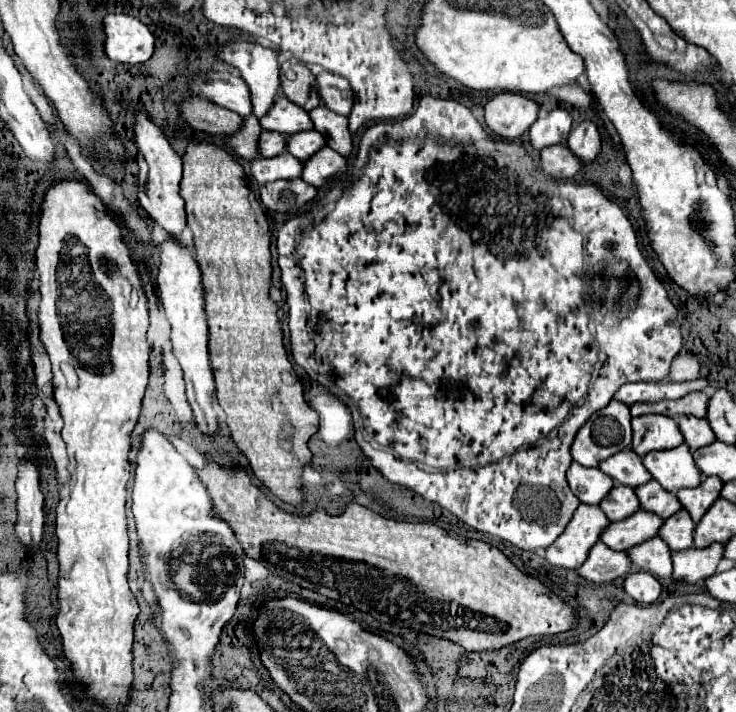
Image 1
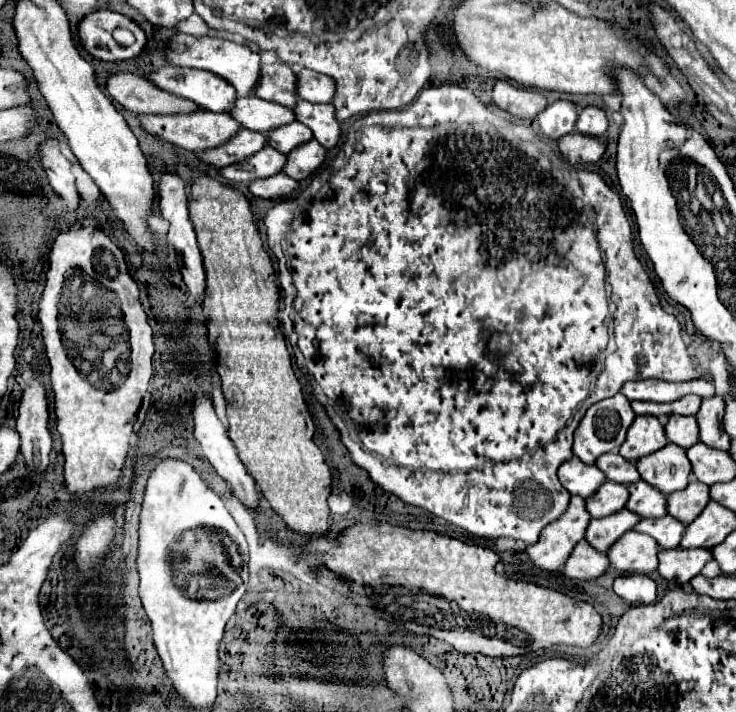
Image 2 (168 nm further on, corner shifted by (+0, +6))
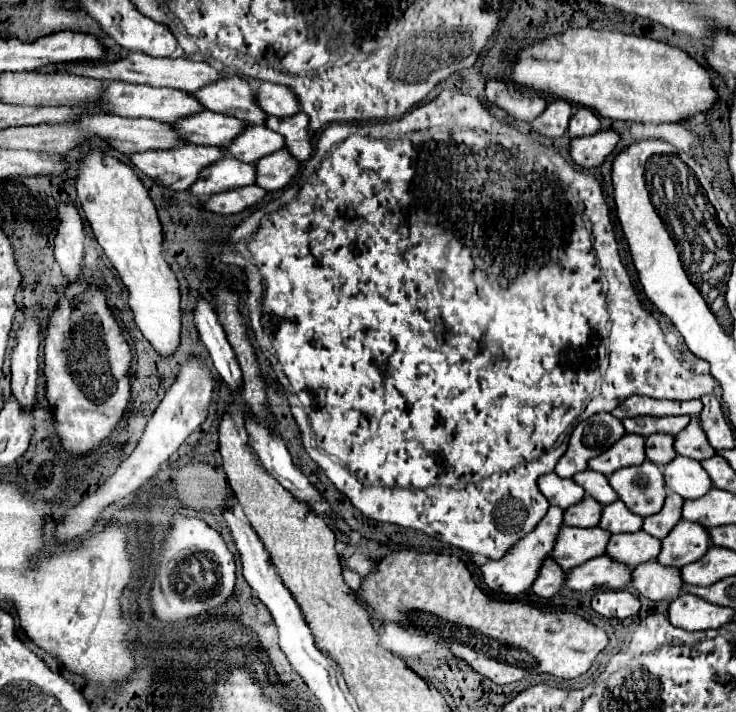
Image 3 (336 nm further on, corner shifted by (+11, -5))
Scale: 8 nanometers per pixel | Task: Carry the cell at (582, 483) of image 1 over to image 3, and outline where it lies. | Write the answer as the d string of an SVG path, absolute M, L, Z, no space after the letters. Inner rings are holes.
M554 472L540 476L538 488L552 506L558 506L562 510L584 498L584 488L580 488L572 478L560 478Z

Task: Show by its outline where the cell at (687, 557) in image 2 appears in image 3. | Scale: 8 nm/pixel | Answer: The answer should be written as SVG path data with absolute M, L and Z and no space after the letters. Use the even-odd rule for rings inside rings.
M650 560L632 568L632 586L648 600L664 600L676 598L682 582L678 568L668 568Z

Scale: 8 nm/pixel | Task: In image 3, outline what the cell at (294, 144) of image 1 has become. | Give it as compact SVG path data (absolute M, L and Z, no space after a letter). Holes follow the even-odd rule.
M246 124L246 128L224 146L224 154L236 158L240 162L254 164L260 156L268 156L268 152L276 152L284 148L284 138L278 132L272 132L264 126Z

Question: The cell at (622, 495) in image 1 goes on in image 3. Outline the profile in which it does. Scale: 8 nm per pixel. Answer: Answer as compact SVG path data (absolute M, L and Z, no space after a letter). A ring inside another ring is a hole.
M584 496L582 502L564 510L564 524L592 528L600 522L600 512L602 512L602 506L596 504L596 500L592 500L590 496Z

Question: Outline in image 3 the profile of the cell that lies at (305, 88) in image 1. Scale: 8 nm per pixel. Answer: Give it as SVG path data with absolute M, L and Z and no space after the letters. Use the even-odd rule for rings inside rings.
M226 76L216 80L196 92L190 92L206 110L234 116L248 124L262 124L266 120L264 112L252 104L252 88L240 76Z

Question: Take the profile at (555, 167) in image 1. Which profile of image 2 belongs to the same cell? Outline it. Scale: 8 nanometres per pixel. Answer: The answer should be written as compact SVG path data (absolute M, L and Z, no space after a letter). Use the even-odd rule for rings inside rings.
M567 133L559 141L561 155L571 165L585 165L585 163L597 163L605 153L605 141L597 137L583 137L581 133Z

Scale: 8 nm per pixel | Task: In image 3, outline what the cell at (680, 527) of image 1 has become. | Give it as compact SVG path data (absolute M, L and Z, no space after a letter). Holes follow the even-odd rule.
M640 532L634 534L616 534L610 536L606 554L620 564L626 564L630 568L634 568L636 564L648 562L656 558L656 552L660 552L660 540L656 540L654 536Z

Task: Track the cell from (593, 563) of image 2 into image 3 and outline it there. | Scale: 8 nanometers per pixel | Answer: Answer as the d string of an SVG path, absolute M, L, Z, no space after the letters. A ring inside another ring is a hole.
M544 560L530 590L540 598L552 598L562 588L564 576L564 570L554 560Z

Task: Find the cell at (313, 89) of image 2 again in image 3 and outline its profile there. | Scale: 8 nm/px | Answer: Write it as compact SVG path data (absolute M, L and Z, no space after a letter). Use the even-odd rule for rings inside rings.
M262 82L254 92L256 104L266 112L268 116L290 116L292 112L300 110L300 104L296 104L296 96L288 92L288 88L280 84L268 84Z

